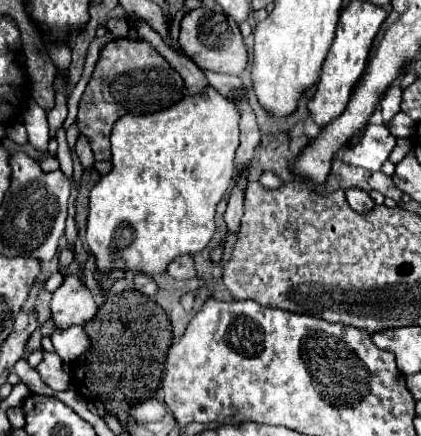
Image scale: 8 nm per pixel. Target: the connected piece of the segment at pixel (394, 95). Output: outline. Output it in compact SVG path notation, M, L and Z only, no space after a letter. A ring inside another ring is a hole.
M392 86L386 96L380 102L380 112L384 118L384 126L390 126L390 120L400 112L400 98L402 98L402 90L400 86Z

